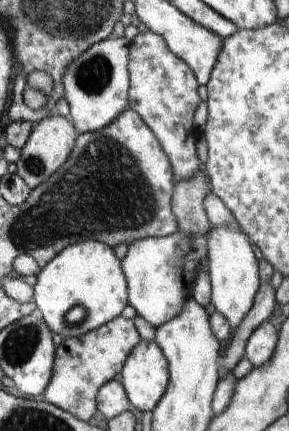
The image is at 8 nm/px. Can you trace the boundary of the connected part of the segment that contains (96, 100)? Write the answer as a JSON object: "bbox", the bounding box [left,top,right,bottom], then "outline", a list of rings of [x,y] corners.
{"bbox":[60,36,130,134],"outline":[[[109,36],[87,48],[81,56],[77,56],[63,68],[60,77],[66,88],[69,117],[78,134],[103,130],[127,110],[130,86],[127,68],[129,48],[130,41],[126,37]]]}

